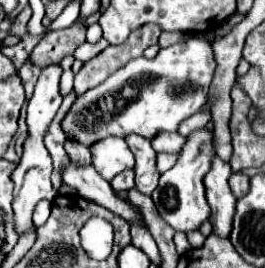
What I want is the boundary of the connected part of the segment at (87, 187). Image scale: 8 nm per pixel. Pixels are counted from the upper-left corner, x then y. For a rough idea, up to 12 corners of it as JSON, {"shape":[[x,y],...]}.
{"shape":[[68,162],[62,180],[128,222],[138,216],[92,164]]}

